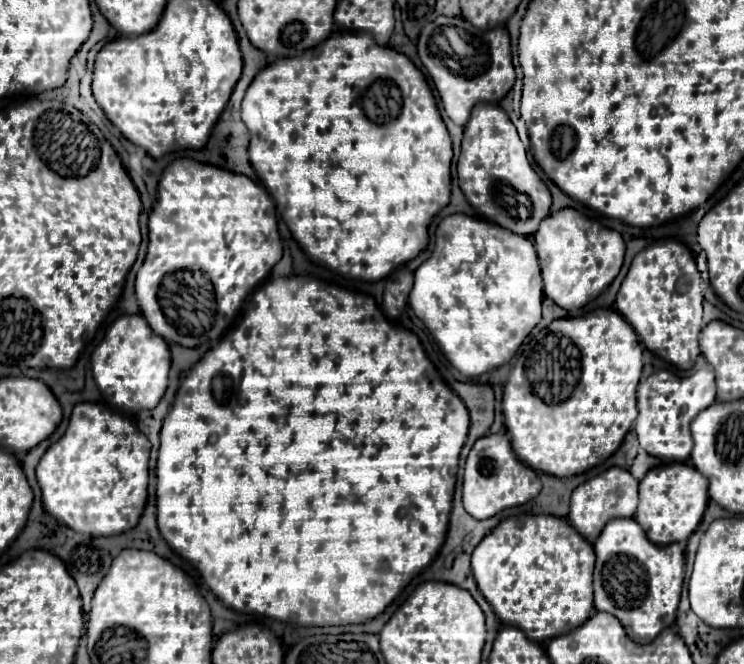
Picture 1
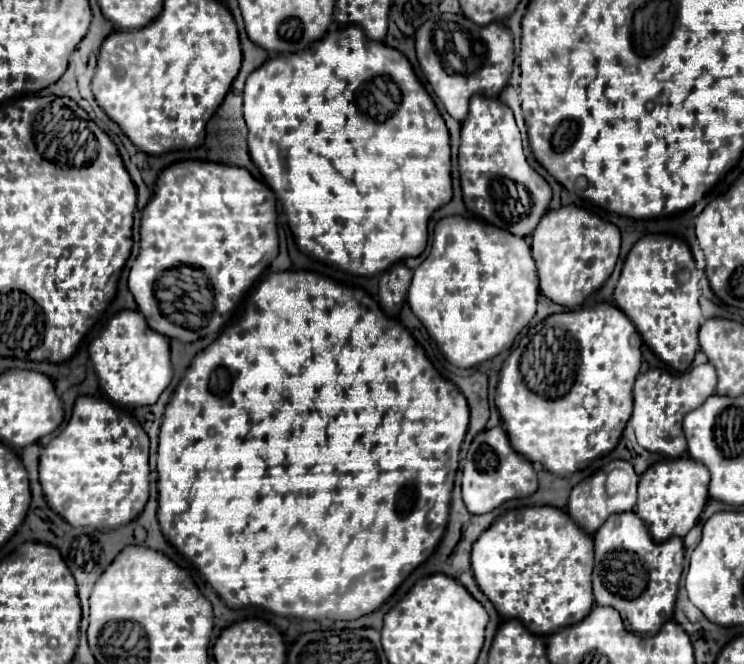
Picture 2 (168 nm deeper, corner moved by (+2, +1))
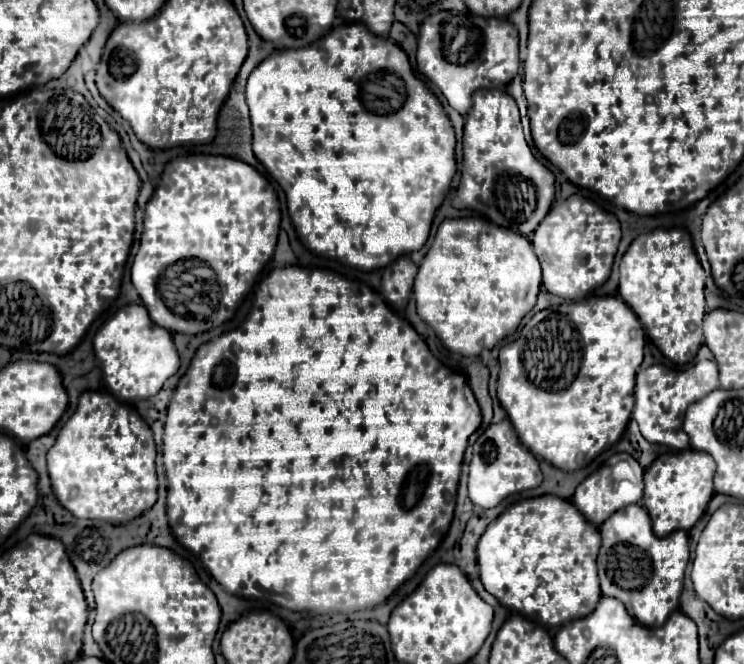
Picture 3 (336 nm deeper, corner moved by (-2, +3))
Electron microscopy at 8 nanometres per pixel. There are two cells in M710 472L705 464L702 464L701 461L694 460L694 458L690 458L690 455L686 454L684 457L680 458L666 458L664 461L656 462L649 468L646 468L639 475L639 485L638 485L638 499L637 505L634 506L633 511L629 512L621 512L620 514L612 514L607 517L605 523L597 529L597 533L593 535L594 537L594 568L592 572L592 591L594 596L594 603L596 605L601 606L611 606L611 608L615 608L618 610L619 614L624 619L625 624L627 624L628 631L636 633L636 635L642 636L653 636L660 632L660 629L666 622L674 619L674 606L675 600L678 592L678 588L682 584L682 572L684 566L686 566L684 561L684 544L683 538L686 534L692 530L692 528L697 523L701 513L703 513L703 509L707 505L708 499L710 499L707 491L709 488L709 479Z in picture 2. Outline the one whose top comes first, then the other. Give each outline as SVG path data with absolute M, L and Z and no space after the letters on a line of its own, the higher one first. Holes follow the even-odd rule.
M686 454L684 457L656 462L639 475L639 497L634 512L647 525L653 541L663 542L672 536L684 538L692 530L710 499L707 494L709 474L705 464Z
M634 510L610 515L593 537L594 603L618 610L628 631L636 635L653 636L659 633L666 622L674 619L675 600L686 566L683 538L672 536L663 542L653 541L647 525Z

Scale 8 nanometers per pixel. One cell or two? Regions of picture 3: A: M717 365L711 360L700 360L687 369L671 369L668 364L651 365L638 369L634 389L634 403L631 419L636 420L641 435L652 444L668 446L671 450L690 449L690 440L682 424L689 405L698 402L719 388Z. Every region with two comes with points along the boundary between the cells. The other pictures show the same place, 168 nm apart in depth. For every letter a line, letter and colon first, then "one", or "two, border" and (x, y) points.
A: one

